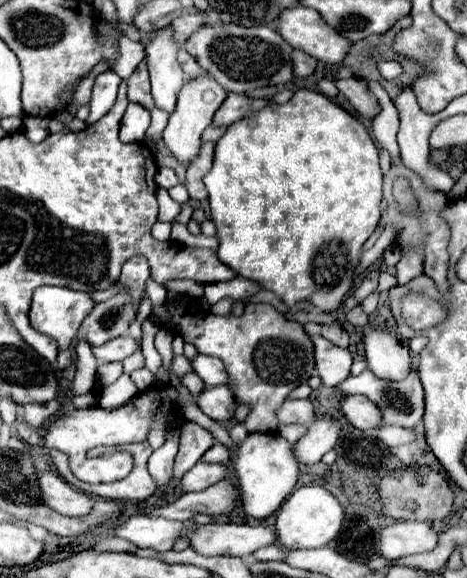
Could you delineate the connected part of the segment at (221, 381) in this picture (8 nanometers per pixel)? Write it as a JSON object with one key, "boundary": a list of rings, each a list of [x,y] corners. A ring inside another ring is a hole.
{"boundary":[[[197,355],[197,359],[191,361],[195,373],[205,381],[205,385],[227,385],[229,383],[229,375],[221,363],[221,359],[217,357],[209,357],[209,355]]]}

